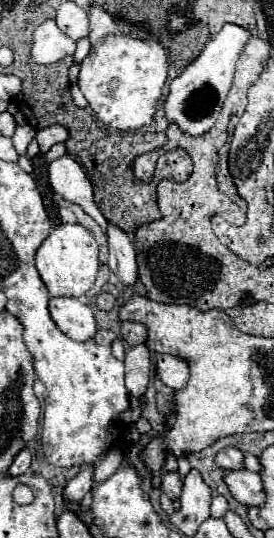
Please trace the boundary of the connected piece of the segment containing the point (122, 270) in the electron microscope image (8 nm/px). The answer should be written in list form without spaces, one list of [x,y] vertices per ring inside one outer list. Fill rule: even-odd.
[[[109,223],[107,245],[109,245],[109,261],[107,261],[109,269],[123,285],[133,285],[137,279],[137,261],[131,235],[117,229],[117,225]]]

